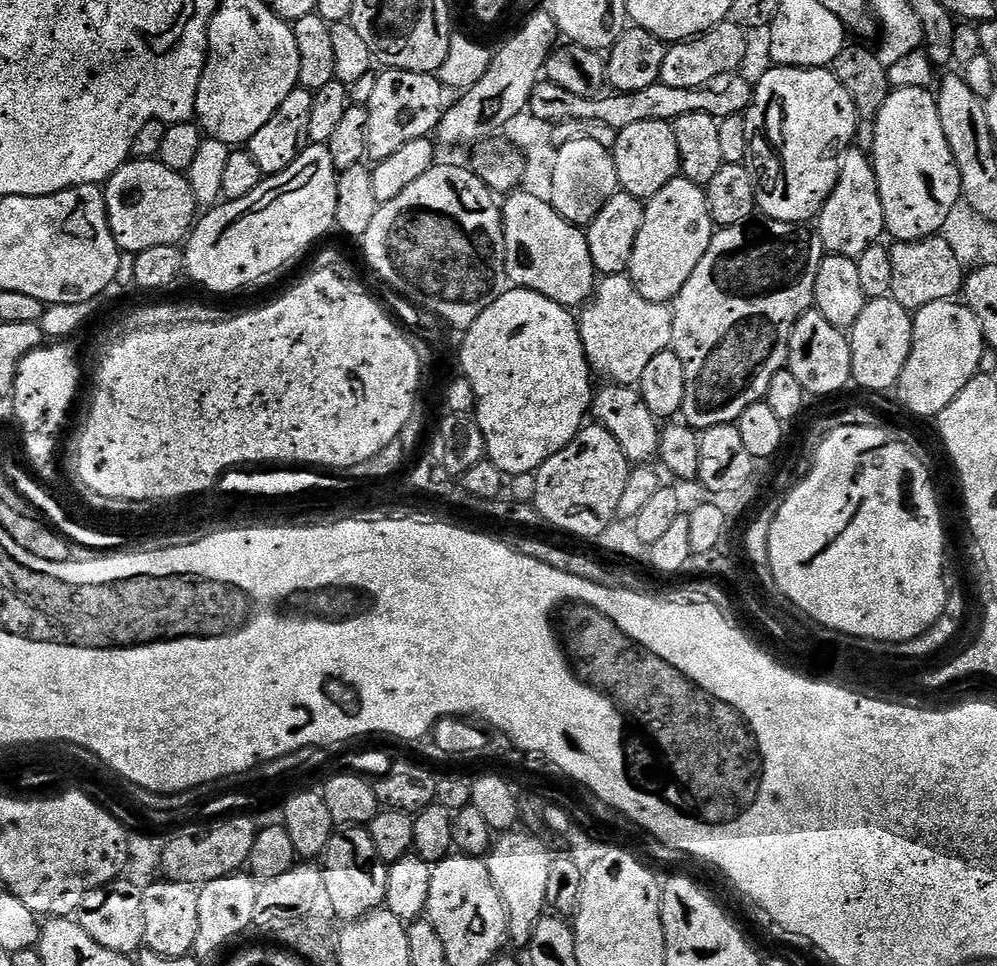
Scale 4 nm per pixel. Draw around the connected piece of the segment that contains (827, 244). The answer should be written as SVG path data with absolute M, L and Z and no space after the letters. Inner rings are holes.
M849 146L841 152L840 177L821 205L815 224L814 232L821 249L833 256L861 256L871 244L881 239L880 235L885 235L882 198L869 154L860 152L856 146Z

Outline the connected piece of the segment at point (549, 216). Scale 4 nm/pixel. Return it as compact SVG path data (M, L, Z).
M517 190L502 204L500 232L504 236L502 272L518 288L528 288L572 310L594 291L598 273L592 264L585 233L554 211L551 203L532 192Z

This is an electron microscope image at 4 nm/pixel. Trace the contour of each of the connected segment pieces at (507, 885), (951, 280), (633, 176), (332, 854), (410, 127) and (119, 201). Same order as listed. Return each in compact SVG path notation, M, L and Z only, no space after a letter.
M524 830L503 833L487 853L488 876L498 890L508 915L508 935L513 941L516 939L520 946L527 945L532 939L532 928L545 911L552 858L553 854L543 839Z
M943 235L928 236L924 240L901 240L888 248L888 254L890 256L890 282L892 283L890 295L898 302L898 306L915 310L922 306L930 306L930 302L951 300L961 295L966 268L958 262L958 254L950 250L950 242L946 242Z
M655 120L654 122L634 122L634 126L626 126L615 133L610 145L614 170L618 176L620 188L635 196L637 200L644 202L669 184L671 180L680 176L680 155L677 150L677 142L674 138L671 123L667 120Z
M348 826L343 830L333 831L329 836L322 853L322 896L328 899L328 904L332 907L334 915L340 922L351 922L360 920L368 912L373 912L375 908L381 907L384 902L384 877L386 868L378 859L374 844L368 834L367 827Z
M384 68L381 73L373 82L366 103L364 147L367 159L372 162L384 160L394 150L406 146L406 142L425 139L446 108L446 92L435 75L397 68Z
M156 158L129 159L103 189L110 230L124 254L150 250L150 246L179 245L189 235L198 216L198 205L187 179Z

